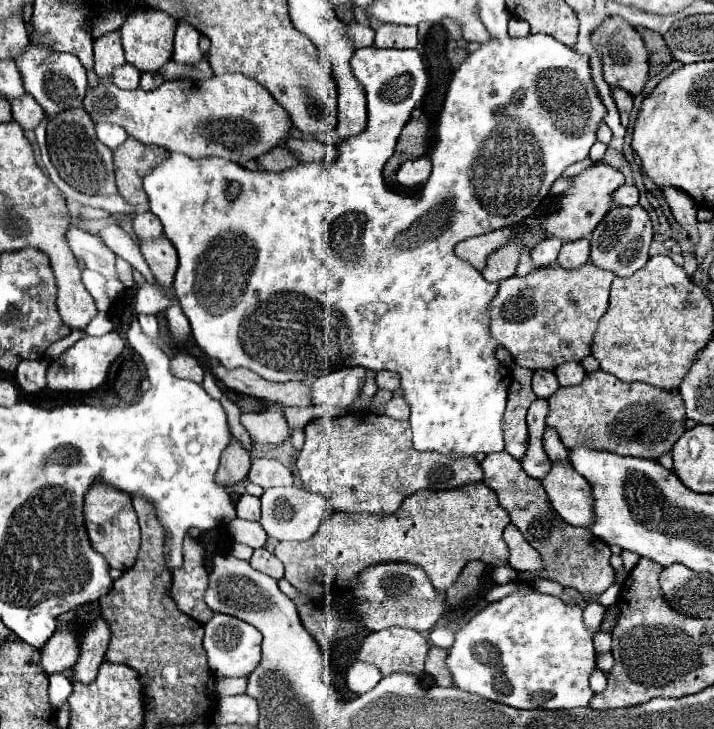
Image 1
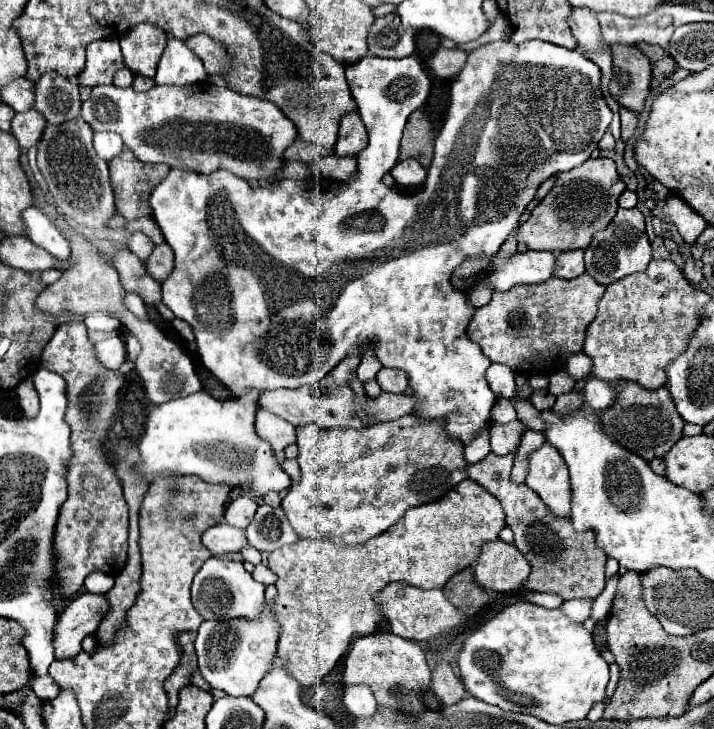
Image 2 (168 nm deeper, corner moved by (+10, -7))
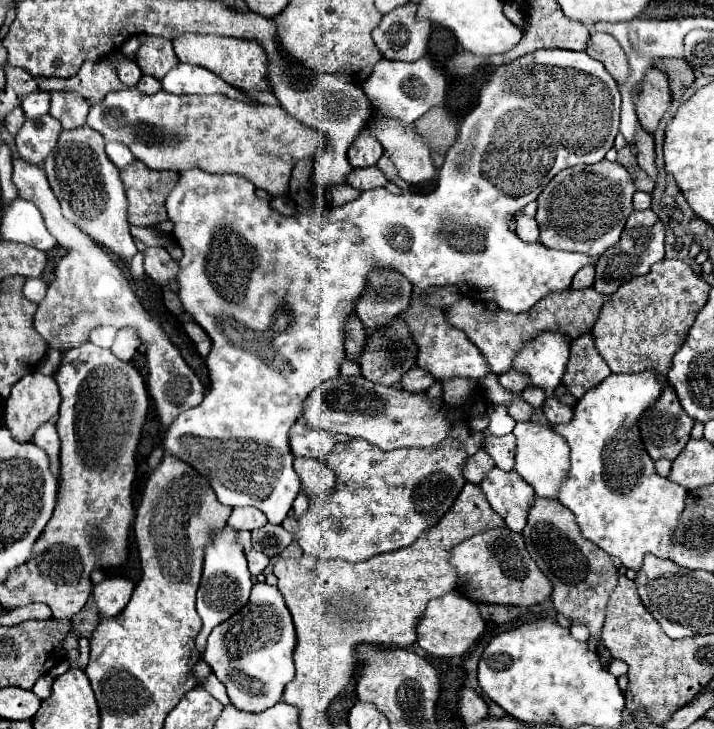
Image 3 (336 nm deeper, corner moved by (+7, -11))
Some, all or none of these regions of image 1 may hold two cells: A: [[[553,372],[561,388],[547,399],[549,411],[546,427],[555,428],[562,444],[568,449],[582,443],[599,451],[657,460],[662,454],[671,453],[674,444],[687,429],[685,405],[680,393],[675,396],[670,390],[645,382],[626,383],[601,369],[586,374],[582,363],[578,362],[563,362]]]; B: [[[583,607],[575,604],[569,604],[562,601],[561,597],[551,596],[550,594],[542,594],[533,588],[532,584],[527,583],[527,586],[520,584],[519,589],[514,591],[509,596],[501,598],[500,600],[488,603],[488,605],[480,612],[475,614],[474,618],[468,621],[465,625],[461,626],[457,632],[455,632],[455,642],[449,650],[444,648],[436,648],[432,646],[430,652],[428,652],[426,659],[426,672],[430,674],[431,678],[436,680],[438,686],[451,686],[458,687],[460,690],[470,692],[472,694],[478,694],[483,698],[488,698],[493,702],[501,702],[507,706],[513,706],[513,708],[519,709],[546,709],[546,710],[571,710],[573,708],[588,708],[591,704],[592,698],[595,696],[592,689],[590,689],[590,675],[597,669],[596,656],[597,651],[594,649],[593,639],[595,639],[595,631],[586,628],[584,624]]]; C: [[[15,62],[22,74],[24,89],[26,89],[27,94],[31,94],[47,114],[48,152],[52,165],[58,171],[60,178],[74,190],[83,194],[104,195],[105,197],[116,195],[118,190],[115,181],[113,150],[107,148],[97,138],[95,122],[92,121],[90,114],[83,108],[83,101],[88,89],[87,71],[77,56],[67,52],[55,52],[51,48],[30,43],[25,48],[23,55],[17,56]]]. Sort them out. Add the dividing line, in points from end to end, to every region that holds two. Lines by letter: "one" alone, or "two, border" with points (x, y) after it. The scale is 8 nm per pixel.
A: two, border (586, 374), (579, 383), (561, 387)
B: two, border (449, 650), (445, 657), (445, 664), (449, 669), (455, 686)
C: two, border (82, 107), (78, 106), (59, 111), (47, 118)

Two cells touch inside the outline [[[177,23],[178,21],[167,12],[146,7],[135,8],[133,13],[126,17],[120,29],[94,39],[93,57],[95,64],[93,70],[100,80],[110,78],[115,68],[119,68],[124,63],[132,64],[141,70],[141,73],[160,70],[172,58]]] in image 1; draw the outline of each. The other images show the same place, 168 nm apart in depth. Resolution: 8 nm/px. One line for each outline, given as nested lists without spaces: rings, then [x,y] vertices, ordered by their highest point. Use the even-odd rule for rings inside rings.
[[[135,8],[124,20],[121,33],[122,45],[125,52],[126,63],[132,64],[141,73],[156,72],[172,58],[174,50],[174,32],[178,21],[167,12],[153,10],[153,8]]]
[[[114,30],[94,39],[94,71],[101,79],[110,78],[115,68],[126,63],[120,30]]]

